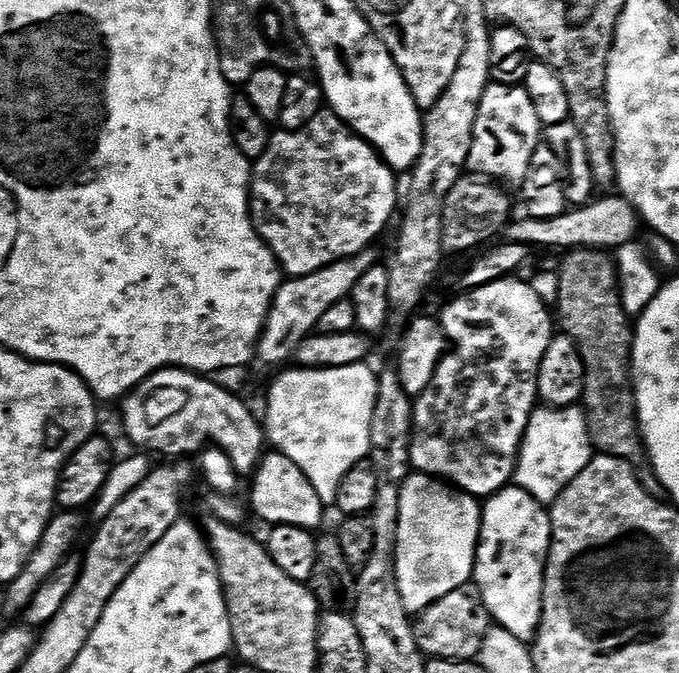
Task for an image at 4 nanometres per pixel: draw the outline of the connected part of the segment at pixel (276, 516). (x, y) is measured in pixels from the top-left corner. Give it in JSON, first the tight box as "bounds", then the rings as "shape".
{"bounds":[251,450,326,530],"shape":[[[275,450],[265,451],[264,459],[256,467],[251,477],[252,483],[252,508],[260,520],[265,520],[268,526],[285,524],[286,526],[298,526],[316,530],[316,527],[324,520],[326,506],[322,498],[318,498],[318,490],[310,486],[310,478],[286,458],[286,454]]]}

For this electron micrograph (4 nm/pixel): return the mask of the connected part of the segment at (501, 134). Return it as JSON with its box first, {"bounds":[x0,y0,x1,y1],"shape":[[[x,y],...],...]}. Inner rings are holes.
{"bounds":[467,83,542,186],"shape":[[[489,83],[478,106],[467,171],[493,182],[509,180],[515,186],[523,185],[530,158],[534,158],[534,150],[541,142],[542,125],[538,114],[534,114],[534,102],[530,102],[530,94],[524,87]]]}

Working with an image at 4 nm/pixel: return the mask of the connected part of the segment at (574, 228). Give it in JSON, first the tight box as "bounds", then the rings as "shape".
{"bounds":[506,194,642,250],"shape":[[[604,194],[591,202],[573,207],[563,212],[558,218],[546,218],[545,220],[517,219],[509,223],[506,236],[511,243],[527,244],[540,248],[564,248],[563,250],[575,250],[577,248],[598,248],[601,250],[615,250],[623,244],[631,244],[637,239],[642,221],[640,215],[634,210],[629,200],[619,194]]]}

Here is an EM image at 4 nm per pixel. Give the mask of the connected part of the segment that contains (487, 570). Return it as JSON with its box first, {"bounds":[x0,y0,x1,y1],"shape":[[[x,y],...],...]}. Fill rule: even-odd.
{"bounds":[474,486,551,642],"shape":[[[509,486],[483,501],[474,587],[489,617],[499,627],[510,630],[514,638],[525,642],[536,639],[542,618],[544,564],[548,561],[551,541],[549,509],[539,504],[526,490]]]}

